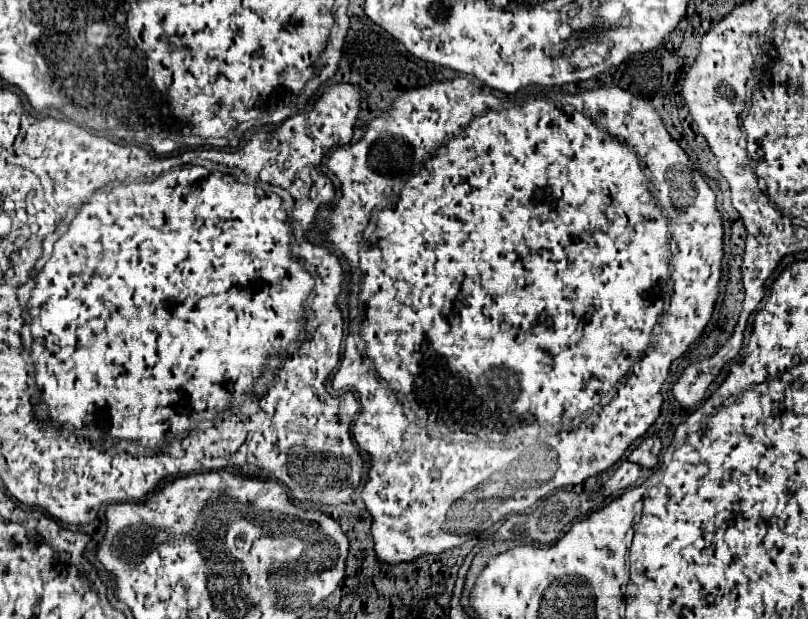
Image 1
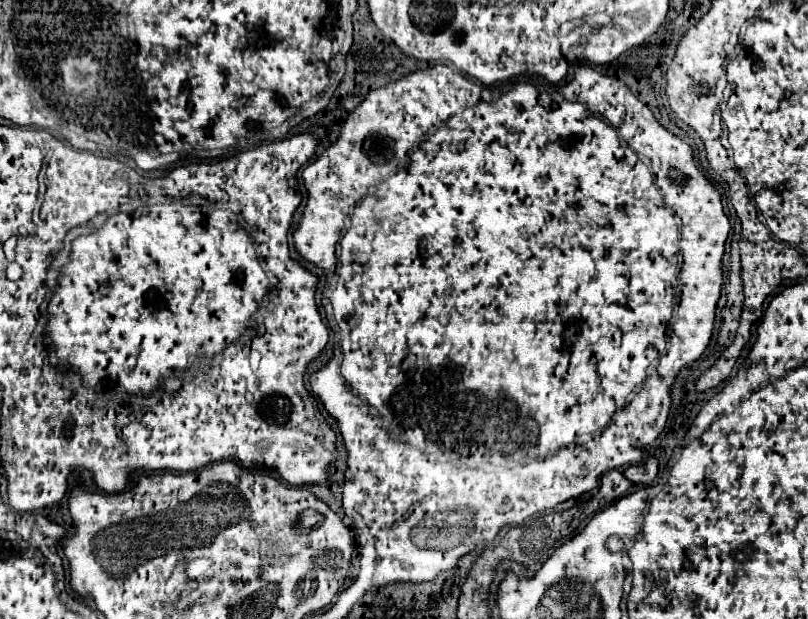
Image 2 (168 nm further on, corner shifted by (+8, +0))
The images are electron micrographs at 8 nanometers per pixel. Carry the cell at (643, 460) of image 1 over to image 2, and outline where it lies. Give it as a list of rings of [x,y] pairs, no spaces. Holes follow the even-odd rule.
[[[649,455],[643,463],[637,465],[629,465],[625,469],[625,477],[633,483],[641,483],[641,485],[649,485],[655,477],[657,477],[657,459],[653,455]]]

